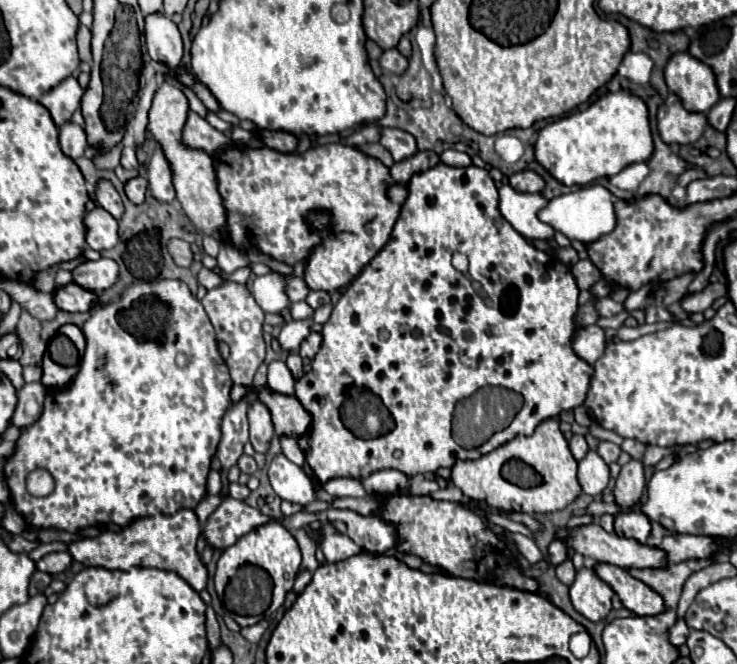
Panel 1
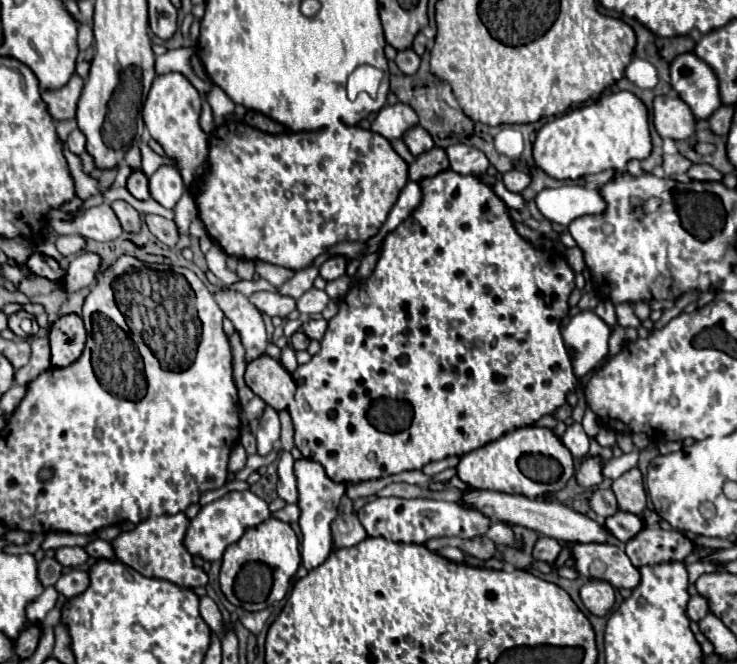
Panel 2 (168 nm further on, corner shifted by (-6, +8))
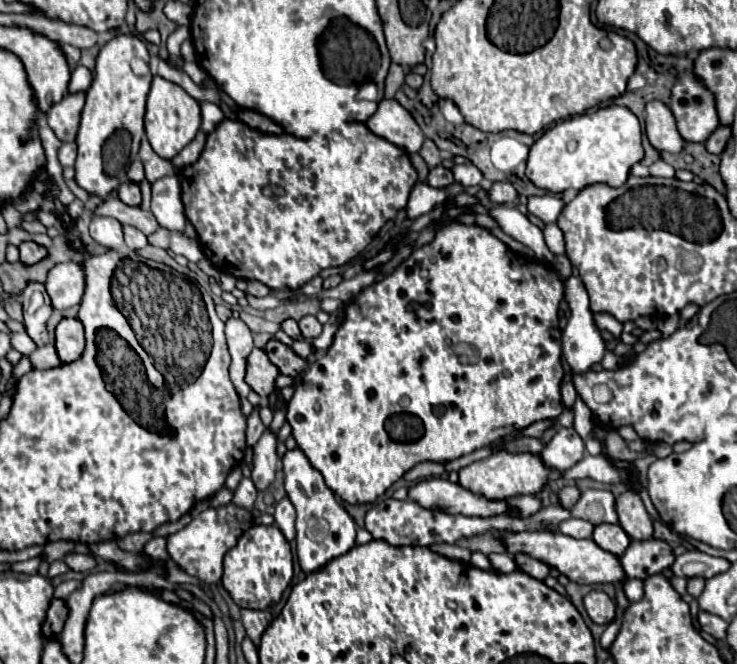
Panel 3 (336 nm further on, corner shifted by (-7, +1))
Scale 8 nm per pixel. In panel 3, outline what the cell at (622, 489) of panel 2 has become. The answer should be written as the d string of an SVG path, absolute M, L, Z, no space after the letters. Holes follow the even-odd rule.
M627 487L623 493L617 495L615 505L619 515L619 525L625 529L625 533L631 539L641 541L653 537L653 521L637 491Z

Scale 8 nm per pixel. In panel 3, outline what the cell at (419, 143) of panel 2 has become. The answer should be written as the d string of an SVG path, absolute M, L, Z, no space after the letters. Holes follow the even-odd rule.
M425 139L425 141L423 141L423 147L421 147L419 155L425 159L425 163L427 163L429 167L437 167L437 165L441 163L441 153L439 153L437 145L435 145L431 139Z

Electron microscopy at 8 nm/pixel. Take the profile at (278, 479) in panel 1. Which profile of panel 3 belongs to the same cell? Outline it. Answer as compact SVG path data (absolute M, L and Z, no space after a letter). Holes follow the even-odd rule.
M283 497L277 505L275 505L275 523L281 529L281 533L285 535L287 541L295 539L295 509L293 503L289 501L289 497Z

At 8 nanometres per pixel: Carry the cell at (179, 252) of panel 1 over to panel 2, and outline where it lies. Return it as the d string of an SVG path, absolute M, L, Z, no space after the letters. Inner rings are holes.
M146 214L146 226L150 228L150 232L166 246L174 248L176 240L178 240L178 232L176 232L176 224L172 220L166 220L162 216L156 214Z

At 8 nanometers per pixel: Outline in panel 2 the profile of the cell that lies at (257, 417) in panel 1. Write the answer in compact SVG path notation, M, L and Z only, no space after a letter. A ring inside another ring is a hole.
M266 408L262 418L260 418L260 424L258 424L258 430L256 430L256 442L258 442L258 454L260 456L266 456L274 442L280 438L280 420L278 420L278 412L274 408Z

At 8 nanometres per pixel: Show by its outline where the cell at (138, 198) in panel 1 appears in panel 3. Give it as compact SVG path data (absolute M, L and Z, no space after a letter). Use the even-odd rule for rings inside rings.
M125 181L119 187L119 199L127 205L141 205L141 191L139 185L133 181Z

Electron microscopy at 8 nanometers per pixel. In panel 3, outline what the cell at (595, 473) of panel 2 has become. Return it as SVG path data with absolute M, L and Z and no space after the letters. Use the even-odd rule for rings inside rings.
M573 485L573 487L565 487L565 489L561 489L561 493L559 493L561 505L567 507L567 509L571 509L571 507L577 503L579 497L581 497L581 489L579 489L577 485Z

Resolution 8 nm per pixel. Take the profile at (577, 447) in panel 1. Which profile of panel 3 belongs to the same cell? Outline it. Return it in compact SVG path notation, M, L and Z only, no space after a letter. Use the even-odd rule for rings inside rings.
M561 427L557 435L547 443L541 457L547 467L567 471L585 457L585 441L575 429Z

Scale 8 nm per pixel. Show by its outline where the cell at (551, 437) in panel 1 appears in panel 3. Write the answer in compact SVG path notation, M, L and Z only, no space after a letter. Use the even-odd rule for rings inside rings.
M505 449L493 453L487 459L475 461L467 467L463 467L459 471L459 483L483 497L489 499L511 499L517 495L537 495L545 489L547 481L549 481L549 473L551 469L545 465L545 461L541 461L541 455L533 455L533 453L509 453Z

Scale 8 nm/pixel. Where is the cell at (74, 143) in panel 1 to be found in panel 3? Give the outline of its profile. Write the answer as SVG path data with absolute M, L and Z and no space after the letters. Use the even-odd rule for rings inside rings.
M63 143L59 149L59 161L63 167L71 167L75 165L77 159L77 145L75 143Z

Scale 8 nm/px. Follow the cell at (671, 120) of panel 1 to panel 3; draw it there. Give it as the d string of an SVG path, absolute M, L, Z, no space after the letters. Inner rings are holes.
M661 101L647 103L645 125L647 125L647 137L657 151L679 153L685 147L685 139L681 137L675 117L665 103Z

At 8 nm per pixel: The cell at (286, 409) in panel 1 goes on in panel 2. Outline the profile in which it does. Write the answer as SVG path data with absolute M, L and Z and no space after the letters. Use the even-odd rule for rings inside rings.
M268 354L248 362L244 380L248 388L274 410L286 410L288 402L292 400L292 390L296 390L292 376L278 360L270 358Z

